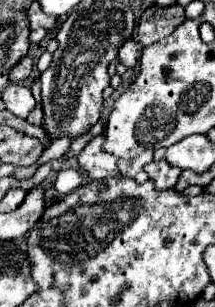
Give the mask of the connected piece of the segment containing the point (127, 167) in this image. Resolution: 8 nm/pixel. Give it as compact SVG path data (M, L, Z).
M147 150L139 158L133 158L131 162L119 162L119 170L121 170L123 176L129 176L129 178L133 178L137 182L147 182L149 178L147 178L147 172L143 170L143 166L147 162L151 162L151 160L153 160L153 152Z

